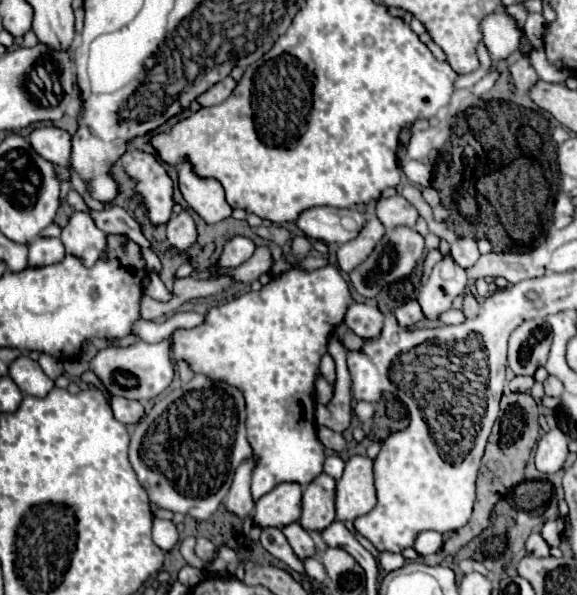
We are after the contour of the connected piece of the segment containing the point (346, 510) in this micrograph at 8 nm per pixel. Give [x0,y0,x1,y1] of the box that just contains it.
[334,456,376,522]

